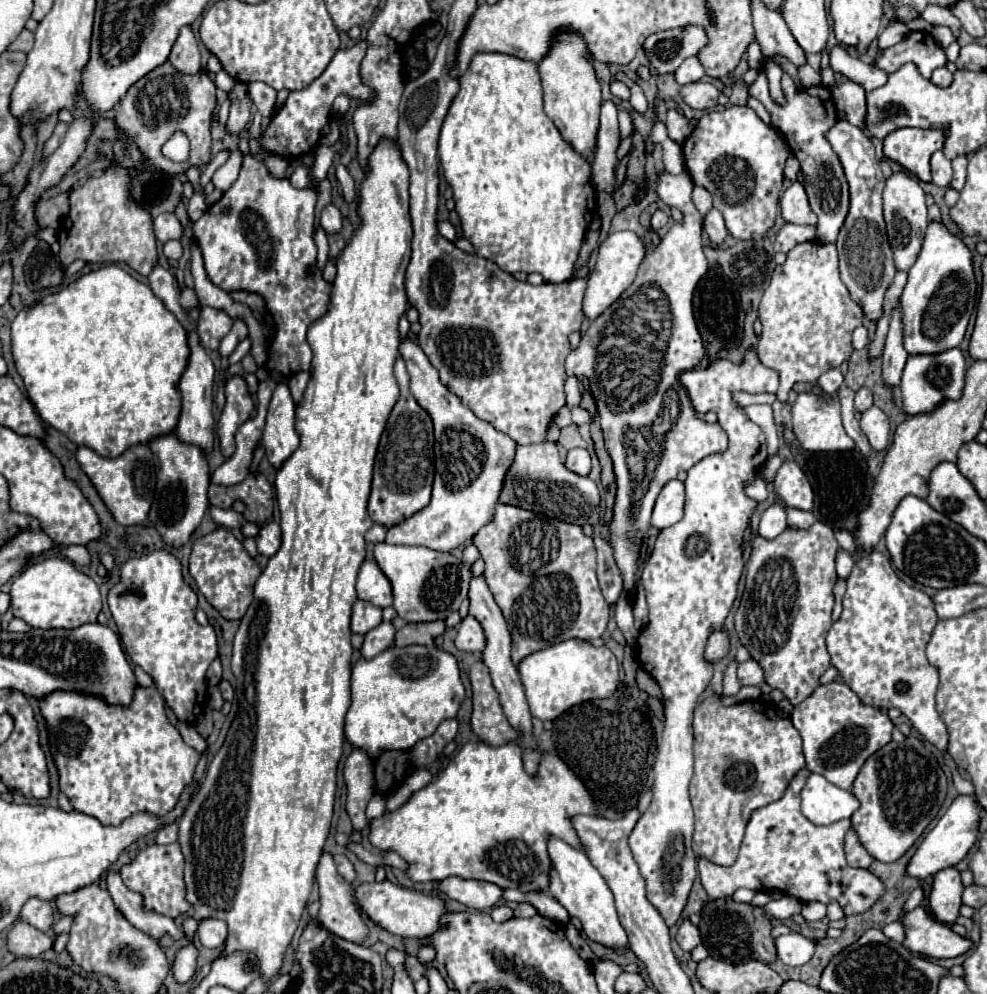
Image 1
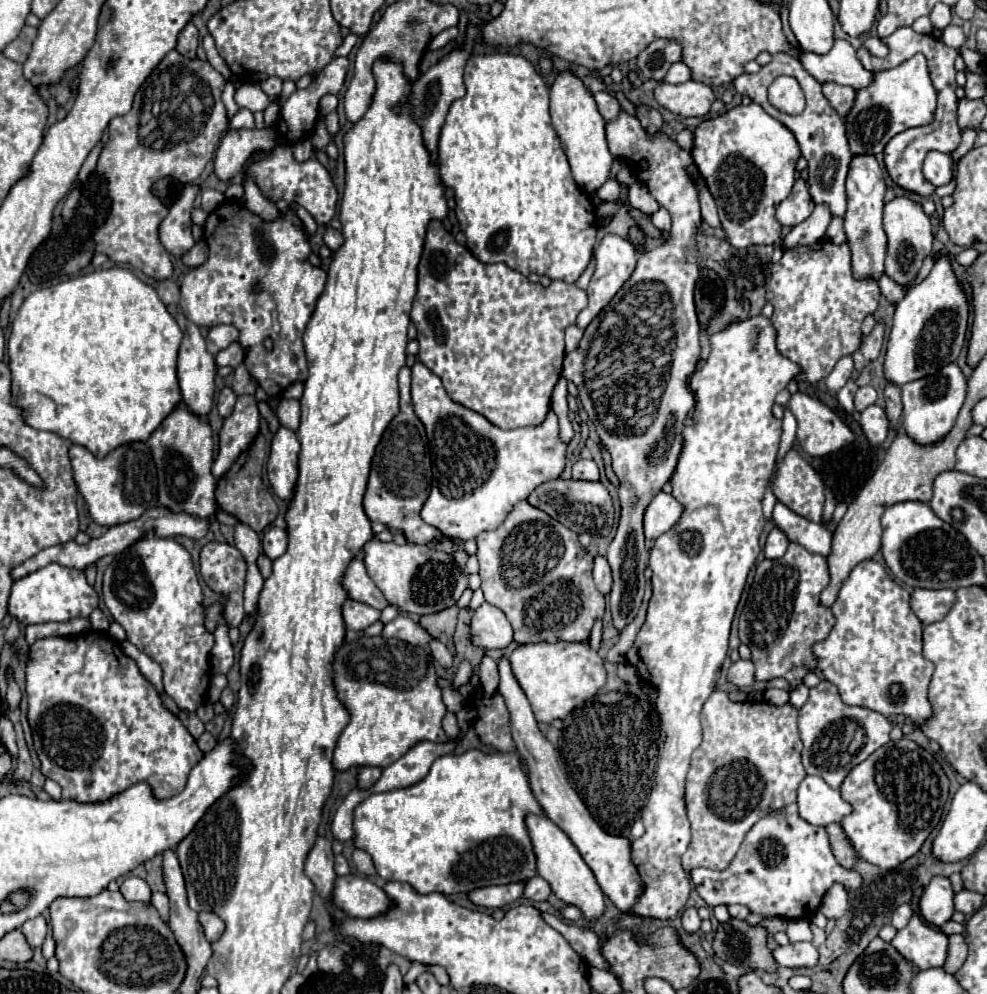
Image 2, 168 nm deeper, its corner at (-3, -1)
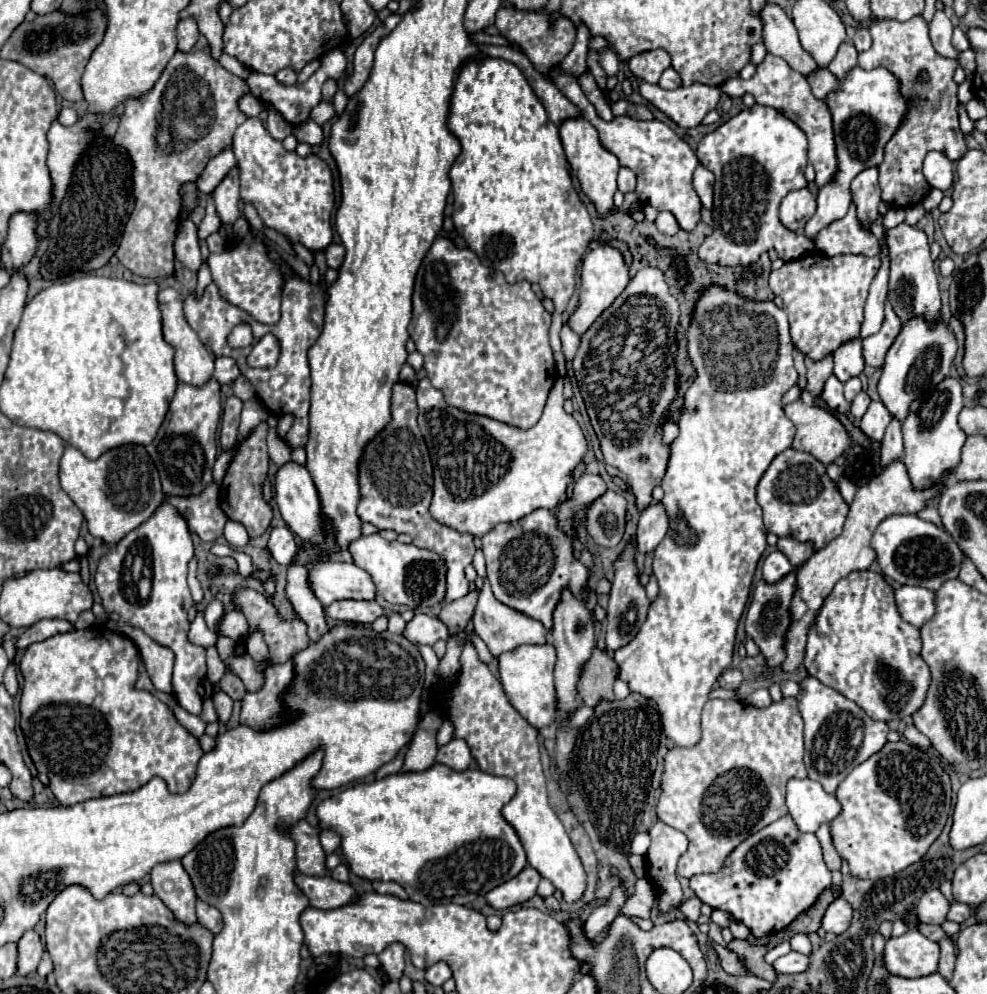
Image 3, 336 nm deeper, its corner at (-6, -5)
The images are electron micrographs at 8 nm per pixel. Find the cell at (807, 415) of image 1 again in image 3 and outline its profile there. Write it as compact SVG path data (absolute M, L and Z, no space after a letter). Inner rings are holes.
M801 400L787 404L783 410L797 428L793 448L815 456L823 464L835 462L851 444L843 424L831 412L807 406Z

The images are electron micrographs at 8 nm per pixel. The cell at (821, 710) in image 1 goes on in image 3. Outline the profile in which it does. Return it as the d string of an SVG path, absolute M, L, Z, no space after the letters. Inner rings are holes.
M807 676L799 682L797 706L805 722L805 766L811 780L821 782L825 792L833 794L841 780L869 756L879 752L887 742L887 724L869 718L855 702L837 690Z

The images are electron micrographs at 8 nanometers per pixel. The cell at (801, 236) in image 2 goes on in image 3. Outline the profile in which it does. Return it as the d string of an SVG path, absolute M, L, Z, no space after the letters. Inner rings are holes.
M855 66L847 78L841 80L841 88L827 94L825 104L833 116L833 132L837 146L837 174L833 182L819 188L817 212L805 224L805 236L813 238L821 228L843 218L851 204L849 184L865 168L879 166L883 162L883 148L895 130L901 126L903 116L909 110L909 104L899 94L899 82L886 68L878 67L871 71Z

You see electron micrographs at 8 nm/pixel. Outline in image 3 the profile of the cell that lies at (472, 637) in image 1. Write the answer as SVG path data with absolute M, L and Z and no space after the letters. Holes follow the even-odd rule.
M485 578L483 582L483 588L481 588L481 594L479 594L479 602L477 602L477 608L475 608L475 614L473 614L473 628L477 632L477 636L487 644L489 652L493 656L499 656L507 650L513 650L515 646L521 646L521 644L545 644L547 642L547 630L545 626L541 626L541 622L501 604L493 592L491 592L491 586Z

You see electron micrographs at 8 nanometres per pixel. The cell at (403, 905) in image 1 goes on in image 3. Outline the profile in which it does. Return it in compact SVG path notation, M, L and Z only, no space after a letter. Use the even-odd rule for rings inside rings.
M295 872L295 882L297 882L299 890L309 898L313 908L333 910L333 908L345 906L345 904L353 902L353 898L357 898L355 890L349 884L337 882L329 874L307 876L301 872Z

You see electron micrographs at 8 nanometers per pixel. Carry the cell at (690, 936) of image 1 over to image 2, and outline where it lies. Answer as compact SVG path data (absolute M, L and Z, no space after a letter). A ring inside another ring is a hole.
M686 908L682 912L682 928L688 932L688 934L696 934L700 930L700 916L696 912L696 908Z

